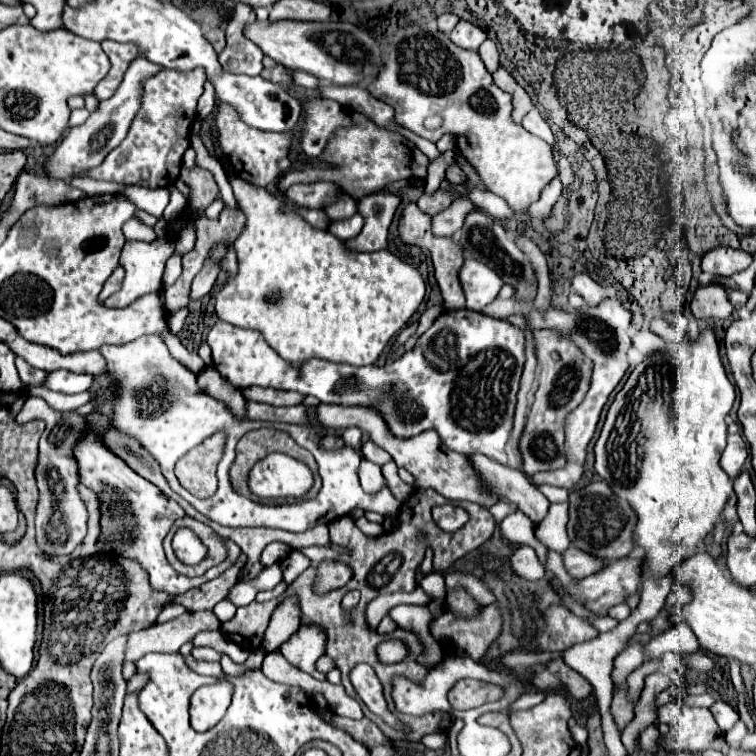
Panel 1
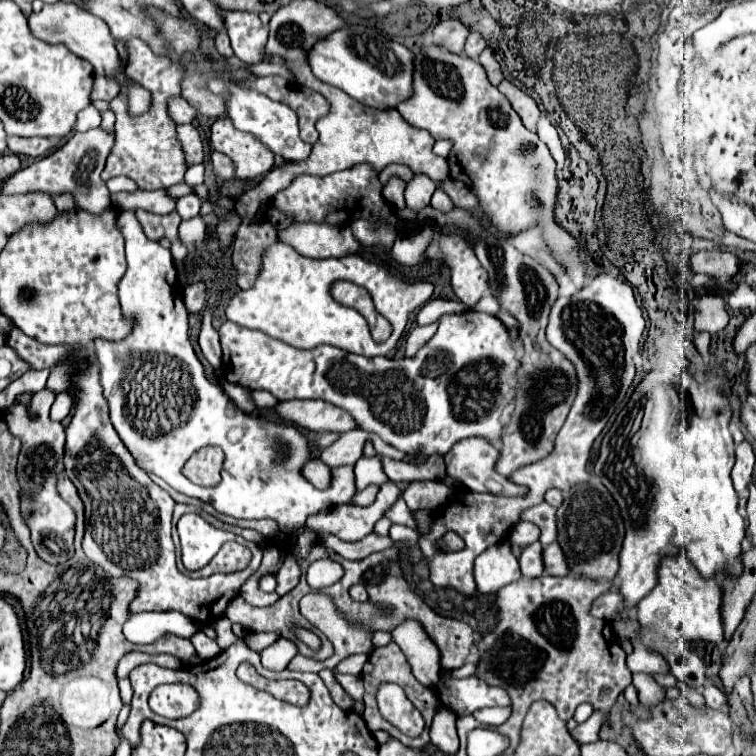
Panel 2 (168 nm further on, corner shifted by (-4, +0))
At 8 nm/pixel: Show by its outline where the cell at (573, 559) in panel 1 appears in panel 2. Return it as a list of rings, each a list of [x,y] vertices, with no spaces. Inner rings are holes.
[[[551,543],[543,549],[543,563],[545,563],[545,571],[549,575],[569,575],[569,567],[567,567],[567,557],[563,555],[559,543]]]

